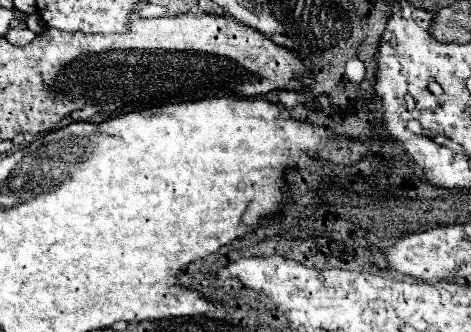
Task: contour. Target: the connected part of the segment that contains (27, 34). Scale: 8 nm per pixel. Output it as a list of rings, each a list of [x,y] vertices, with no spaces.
[[[17,26],[17,28],[11,28],[11,30],[9,30],[7,40],[9,40],[9,44],[13,44],[13,46],[25,46],[25,44],[29,44],[29,40],[33,40],[35,36],[37,36],[35,32]]]

